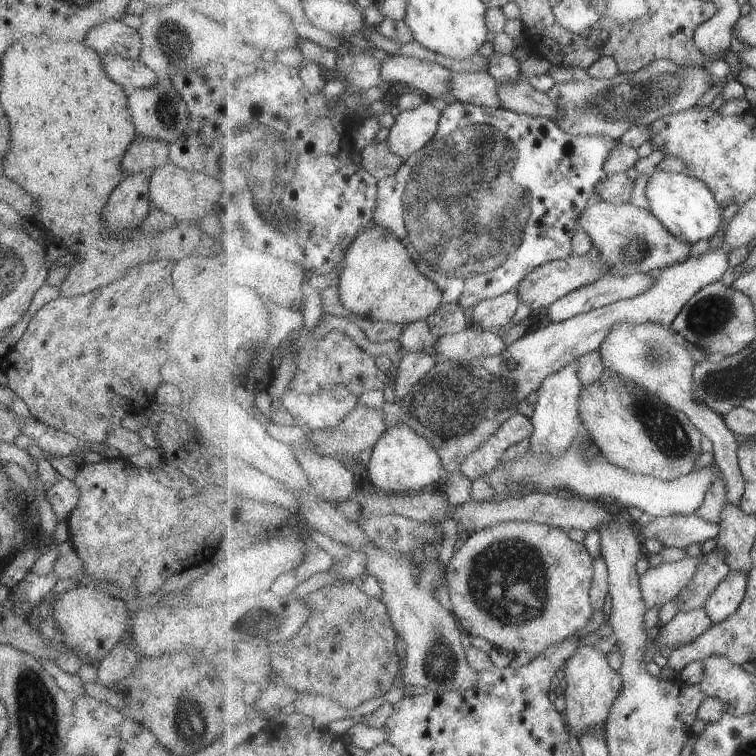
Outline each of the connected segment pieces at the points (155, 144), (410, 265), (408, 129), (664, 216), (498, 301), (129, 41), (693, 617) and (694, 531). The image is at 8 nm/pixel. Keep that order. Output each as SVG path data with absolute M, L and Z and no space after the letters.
M136 132L120 166L125 175L143 173L148 176L155 168L168 163L168 145L165 142L147 139Z
M373 224L359 234L347 250L344 262L346 266L341 272L337 286L340 303L349 312L350 319L354 316L360 316L363 319L379 321L383 324L397 323L407 326L413 322L426 321L442 306L444 297L438 284L420 270L414 262L409 248L402 240L390 231L385 231L382 227Z
M431 99L417 109L401 111L390 129L389 147L398 156L409 159L437 135L442 115L442 104Z
M656 171L649 178L646 194L651 204L650 210L683 241L695 243L701 239L711 240L719 230L723 209L703 180L683 173Z
M516 289L502 296L482 301L470 311L471 322L484 330L499 332L512 325L513 316L521 301Z
M105 20L94 25L86 34L83 43L103 56L119 56L138 61L140 56L140 37L138 33L120 21Z
M704 606L691 611L679 611L661 628L655 653L659 652L661 646L667 646L673 651L679 646L694 642L700 635L708 632L713 624Z
M672 515L657 517L652 524L639 530L641 538L660 539L665 546L687 548L693 544L710 546L721 533L719 523L713 523L698 515Z

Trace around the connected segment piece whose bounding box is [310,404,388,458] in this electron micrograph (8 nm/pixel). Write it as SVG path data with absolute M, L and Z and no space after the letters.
M359 404L338 426L311 432L310 440L319 454L337 458L374 448L387 430L381 407Z

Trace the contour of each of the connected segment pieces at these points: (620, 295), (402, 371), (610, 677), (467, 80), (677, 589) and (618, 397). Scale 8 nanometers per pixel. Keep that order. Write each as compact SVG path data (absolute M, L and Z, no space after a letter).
M644 273L623 277L606 275L555 302L548 308L547 316L552 323L559 323L622 299L637 297L645 293L653 282L654 279Z
M406 352L400 360L396 375L395 404L401 405L409 392L438 364L435 357L426 353Z
M581 644L565 662L562 675L568 684L565 691L564 714L572 732L579 736L581 733L590 733L591 729L602 729L603 725L606 726L610 709L623 689L622 675L618 670L611 668L606 654L593 645Z
M488 71L454 73L453 76L451 92L457 101L490 108L502 107L500 86Z
M686 556L674 563L662 563L656 568L649 568L640 578L647 609L662 606L675 599L698 574L703 560L703 556Z
M607 367L603 376L582 389L578 401L583 428L616 466L663 481L690 474L698 464L703 434L688 415L677 413L659 395Z

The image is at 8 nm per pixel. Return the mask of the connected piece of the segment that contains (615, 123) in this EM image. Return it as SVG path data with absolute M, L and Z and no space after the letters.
M661 59L634 74L619 72L612 79L588 77L583 81L575 80L567 84L554 84L549 91L549 96L560 109L560 118L557 120L559 127L575 135L583 132L584 135L602 133L617 142L634 125L649 127L665 116L692 110L695 102L699 102L699 98L703 98L703 94L711 90L711 70L707 70L707 67L707 65L681 67L670 59Z

